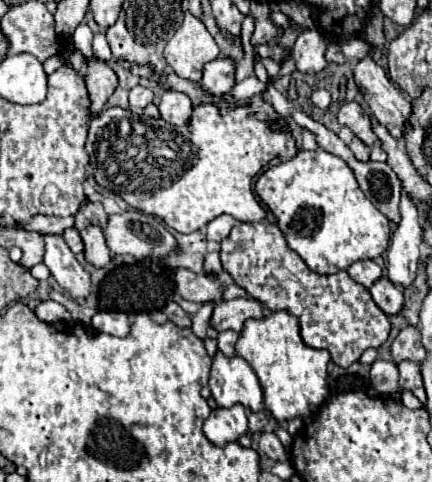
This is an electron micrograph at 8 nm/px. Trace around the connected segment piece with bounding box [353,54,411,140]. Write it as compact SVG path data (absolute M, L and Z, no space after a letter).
M369 54L357 60L353 78L373 116L391 132L393 138L401 140L411 102L401 96L399 88L393 86L393 82L387 78L387 72Z

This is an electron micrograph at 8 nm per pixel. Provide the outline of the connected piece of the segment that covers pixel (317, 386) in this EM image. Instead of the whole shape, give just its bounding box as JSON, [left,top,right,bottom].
[237,312,329,422]

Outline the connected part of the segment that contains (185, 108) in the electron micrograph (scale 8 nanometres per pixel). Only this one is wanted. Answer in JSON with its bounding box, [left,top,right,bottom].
[159,90,191,126]

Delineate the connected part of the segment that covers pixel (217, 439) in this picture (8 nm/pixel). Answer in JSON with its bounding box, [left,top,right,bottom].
[203,404,247,446]

